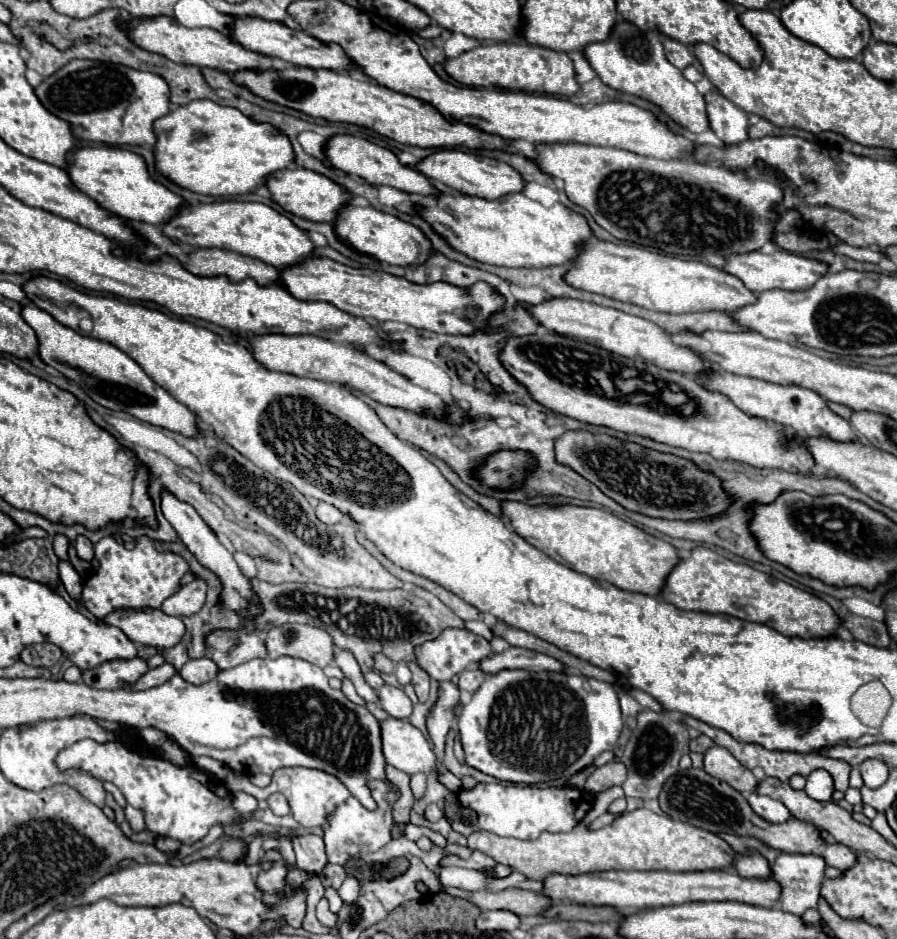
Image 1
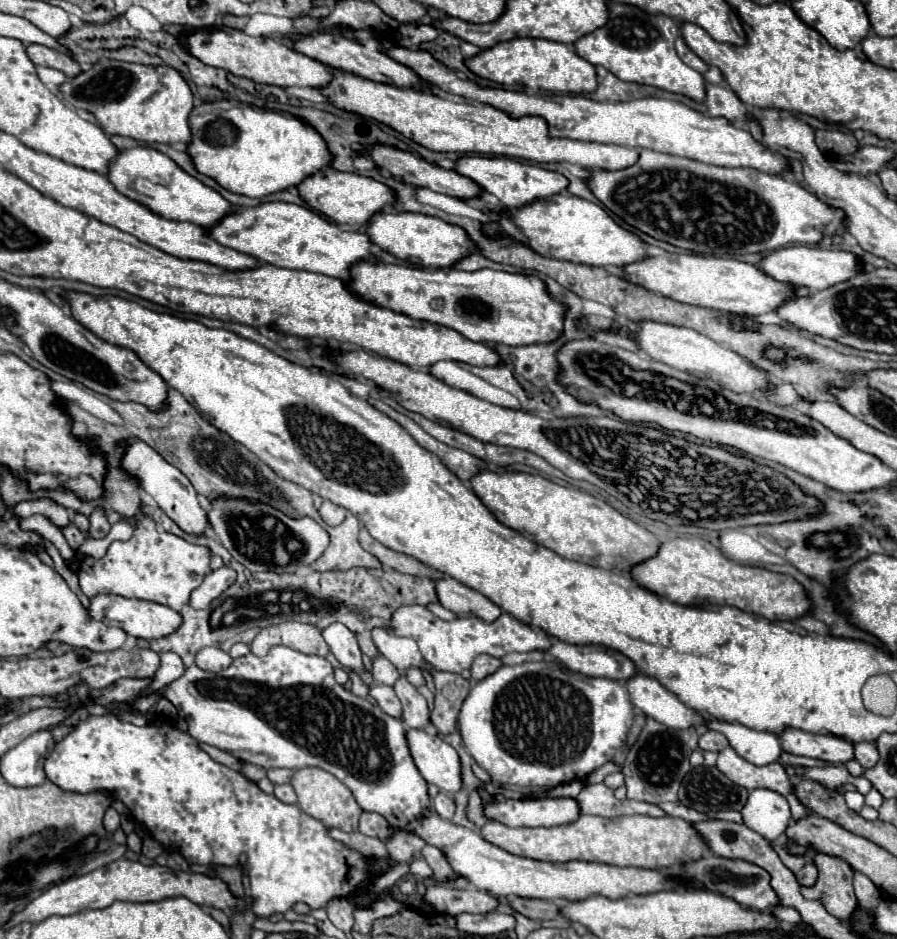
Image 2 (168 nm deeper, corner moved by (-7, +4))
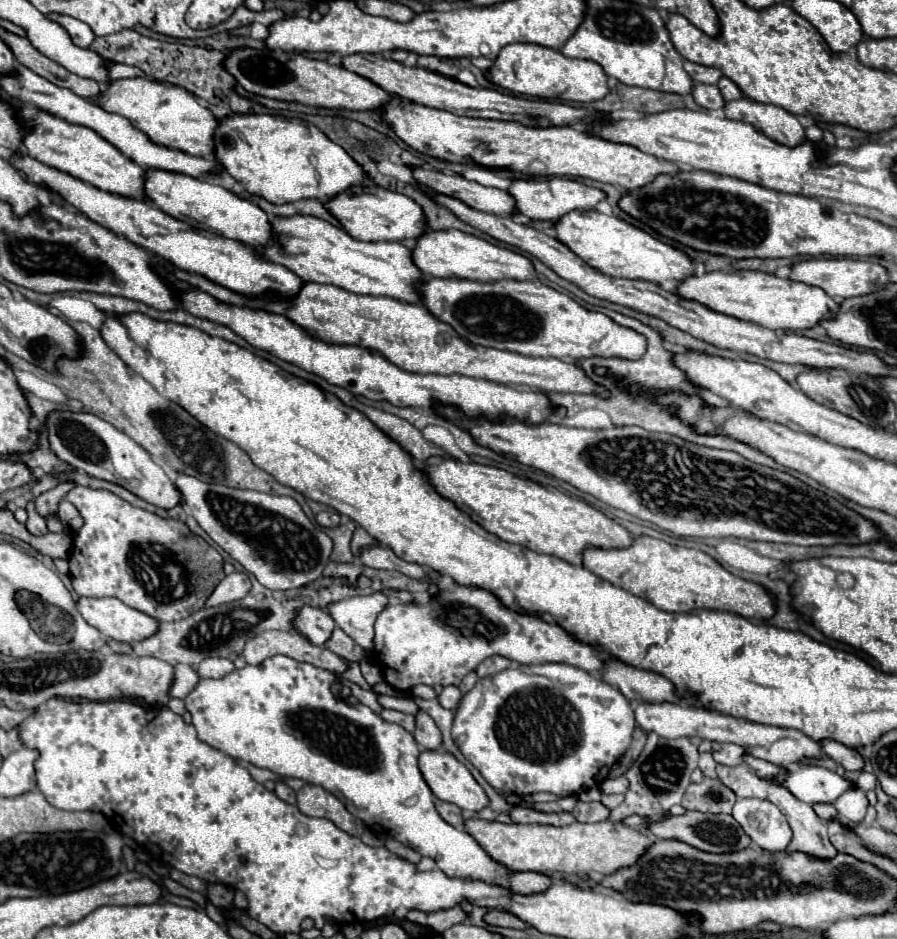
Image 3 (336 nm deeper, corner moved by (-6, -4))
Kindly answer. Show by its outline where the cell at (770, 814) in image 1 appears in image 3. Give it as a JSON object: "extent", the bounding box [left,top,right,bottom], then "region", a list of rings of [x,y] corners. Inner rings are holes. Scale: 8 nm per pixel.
{"extent":[732,799,792,851],"region":[[[738,799],[732,817],[742,825],[748,837],[766,851],[784,851],[792,839],[786,817],[764,799]]]}

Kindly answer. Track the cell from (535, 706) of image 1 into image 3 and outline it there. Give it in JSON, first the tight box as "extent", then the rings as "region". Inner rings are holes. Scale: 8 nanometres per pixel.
{"extent":[452,663,634,797],"region":[[[542,663],[510,667],[478,679],[454,713],[452,737],[462,755],[496,791],[516,795],[548,791],[566,797],[600,787],[608,779],[612,765],[630,747],[634,727],[634,711],[616,687],[574,665]]]}

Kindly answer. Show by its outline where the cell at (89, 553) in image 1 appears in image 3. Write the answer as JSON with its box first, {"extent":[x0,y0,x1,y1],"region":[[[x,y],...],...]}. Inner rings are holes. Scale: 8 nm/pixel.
{"extent":[58,499,82,535],"region":[[[62,499],[60,505],[58,505],[58,517],[62,519],[66,533],[70,533],[70,535],[82,525],[82,517],[78,515],[76,507],[70,501],[66,501],[66,499]]]}

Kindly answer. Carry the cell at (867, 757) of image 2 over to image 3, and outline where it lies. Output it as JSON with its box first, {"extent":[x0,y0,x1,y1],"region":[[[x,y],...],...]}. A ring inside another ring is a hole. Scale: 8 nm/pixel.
{"extent":[818,739,864,771],"region":[[[822,739],[822,741],[818,741],[818,745],[822,747],[822,751],[830,759],[838,761],[846,771],[862,771],[864,769],[864,759],[860,757],[858,751],[842,745],[842,743],[834,741],[834,739]]]}

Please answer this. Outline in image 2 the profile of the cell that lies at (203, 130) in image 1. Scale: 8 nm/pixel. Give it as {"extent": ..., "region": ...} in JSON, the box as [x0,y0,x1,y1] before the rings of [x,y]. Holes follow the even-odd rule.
{"extent":[187,99,331,197],"region":[[[227,99],[205,101],[203,105],[191,111],[189,129],[191,129],[191,143],[187,145],[187,153],[195,169],[201,175],[215,179],[223,189],[247,197],[265,197],[265,195],[283,191],[287,187],[293,187],[301,183],[307,175],[329,165],[331,161],[321,135],[313,127],[307,127],[307,123],[303,123],[301,119],[289,113],[267,111],[267,109],[253,107],[249,103],[227,101]]]}

